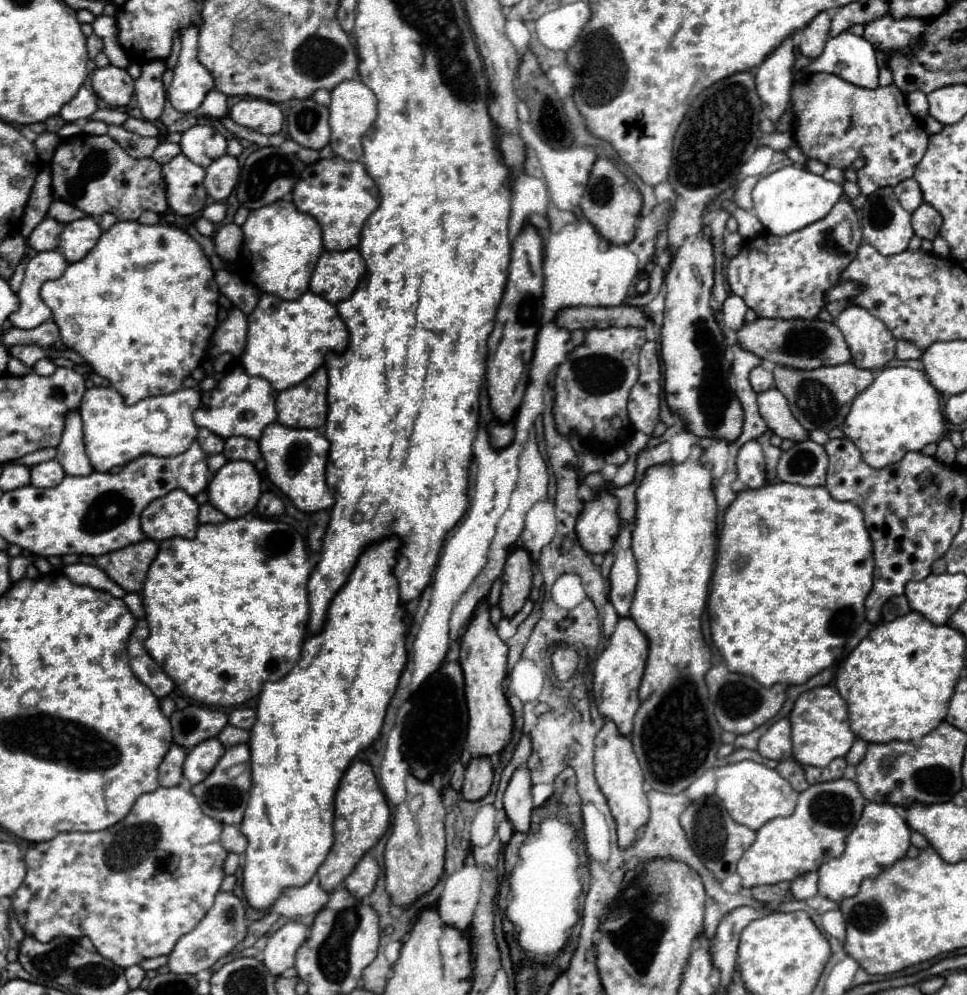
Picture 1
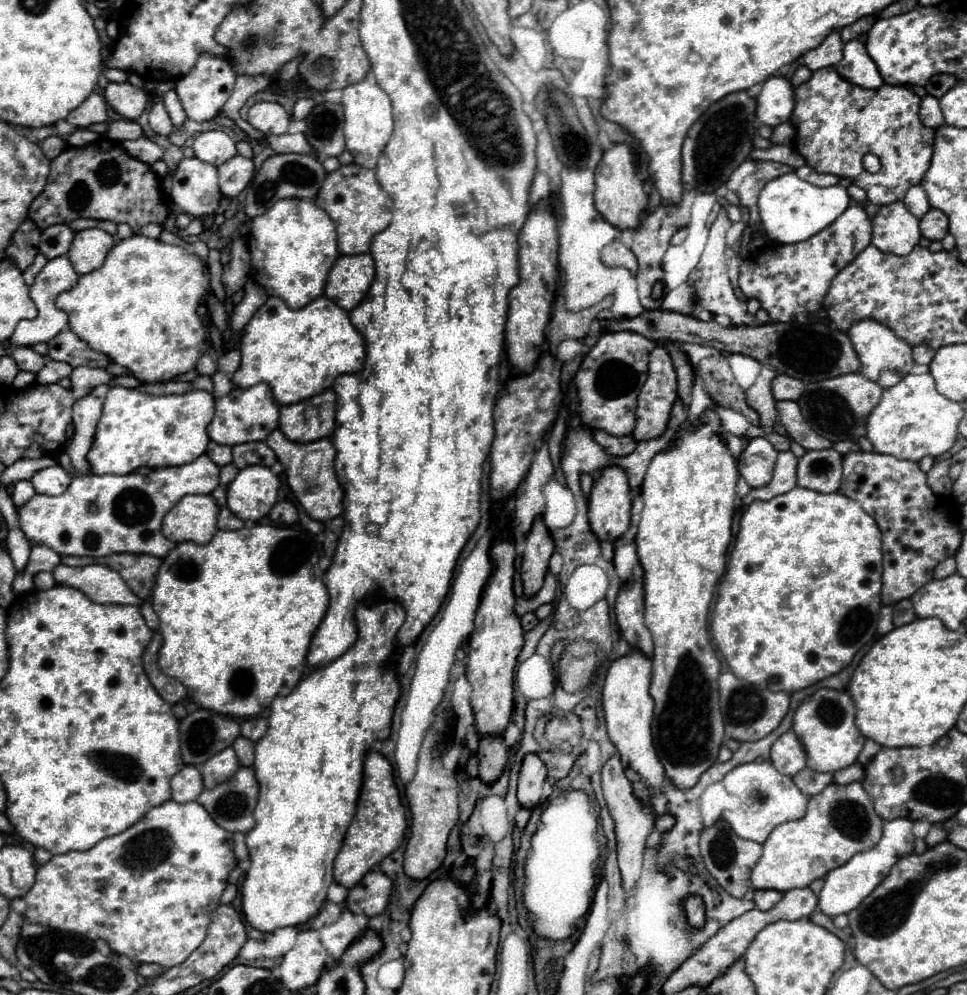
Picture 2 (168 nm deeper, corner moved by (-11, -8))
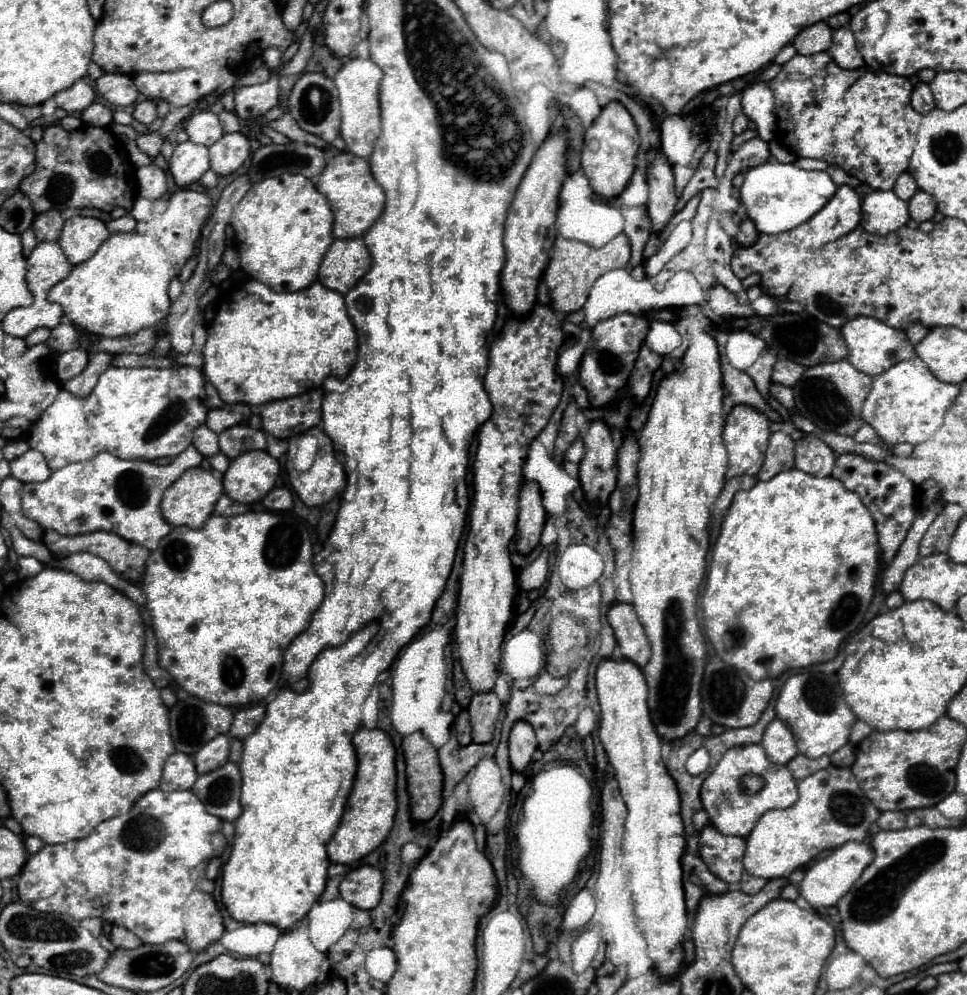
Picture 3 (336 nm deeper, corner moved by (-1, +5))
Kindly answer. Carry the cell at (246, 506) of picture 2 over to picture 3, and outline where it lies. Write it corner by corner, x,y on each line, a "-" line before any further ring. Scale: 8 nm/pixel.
254,450
238,456
224,472
226,494
240,504
262,500
278,478
280,464
266,450

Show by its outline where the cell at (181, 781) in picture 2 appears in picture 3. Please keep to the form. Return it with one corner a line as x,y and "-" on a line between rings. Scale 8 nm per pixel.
176,752
164,764
164,776
160,780
160,788
164,792
172,790
190,790
198,778
194,768
194,760
188,754

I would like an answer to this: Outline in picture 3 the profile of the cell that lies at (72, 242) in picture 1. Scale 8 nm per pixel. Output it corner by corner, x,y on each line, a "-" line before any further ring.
74,216
68,218
62,228
60,248
64,250
70,264
80,264
86,262
108,236
110,232
102,220

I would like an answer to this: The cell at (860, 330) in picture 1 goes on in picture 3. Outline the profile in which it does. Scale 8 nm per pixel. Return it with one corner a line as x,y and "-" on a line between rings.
858,316
850,322
846,322
846,326
840,328
842,332
842,338
848,346
848,362
862,370
864,374
870,374
870,376
876,376
876,374
882,374
886,372
890,366
906,360
906,358
914,358
916,352
914,352
914,346
912,342
908,340
908,336
904,334
904,330
898,330
898,328
890,328
888,324
876,320
876,318
868,318
868,316

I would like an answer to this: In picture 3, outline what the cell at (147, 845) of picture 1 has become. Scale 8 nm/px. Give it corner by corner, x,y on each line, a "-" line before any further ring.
156,788
140,796
128,814
98,824
88,838
60,846
44,846
36,856
30,856
20,872
18,894
26,906
34,906
40,912
70,914
76,920
96,916
124,926
144,944
162,944
171,939
184,941
186,898
196,890
206,864
224,852
226,838
220,830
222,820
208,814
194,792
162,792

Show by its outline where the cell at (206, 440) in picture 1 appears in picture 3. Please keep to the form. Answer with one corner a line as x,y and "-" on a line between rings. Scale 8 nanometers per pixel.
198,426
194,430
194,446
196,446
196,450
202,456
210,458
210,456
220,452
220,448
218,448
218,434
212,432
208,426

